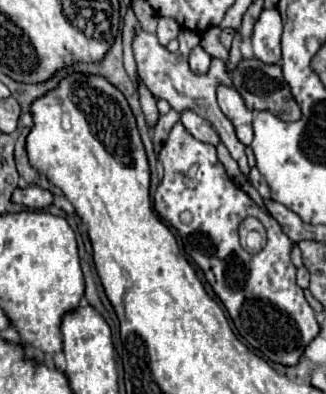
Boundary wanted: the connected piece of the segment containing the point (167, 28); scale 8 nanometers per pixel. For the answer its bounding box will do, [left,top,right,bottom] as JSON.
[157,18,179,46]

